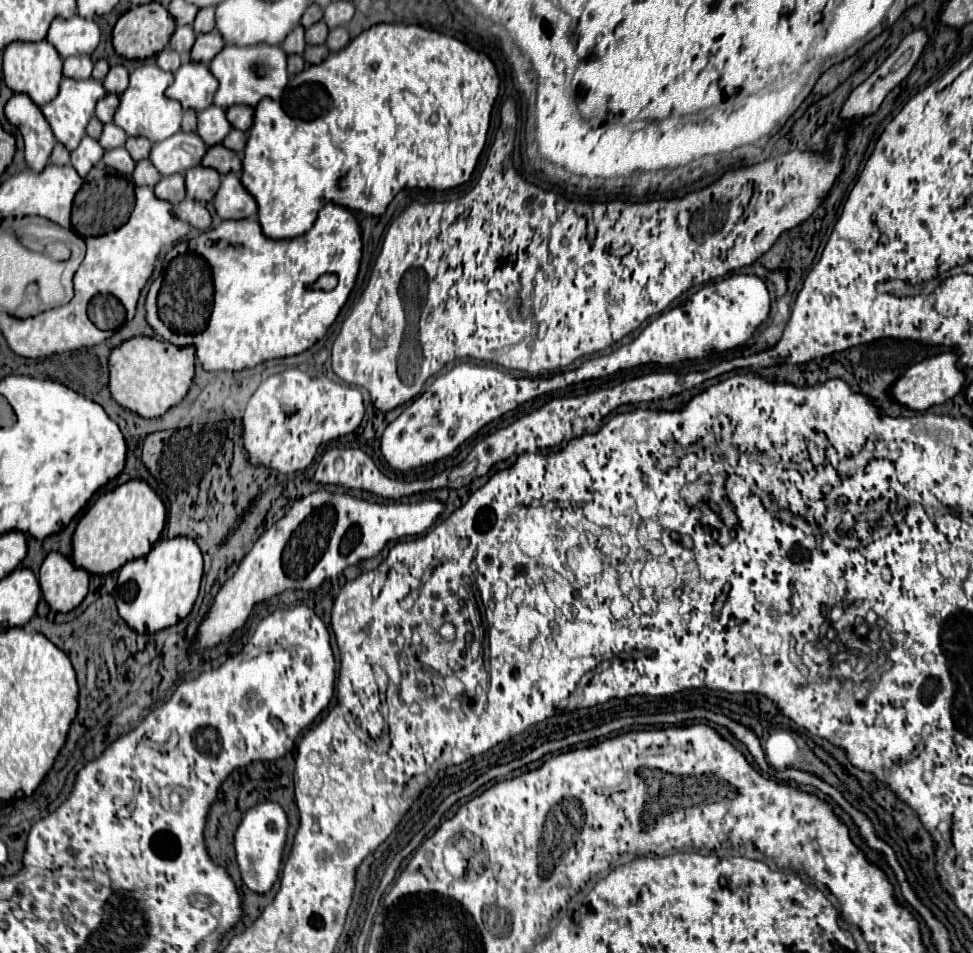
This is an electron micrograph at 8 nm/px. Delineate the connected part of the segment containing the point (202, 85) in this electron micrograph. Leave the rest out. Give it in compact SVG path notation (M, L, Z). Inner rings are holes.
M188 61L176 71L174 83L166 89L166 97L180 101L182 109L200 111L212 105L216 91L218 79L210 73L208 65Z

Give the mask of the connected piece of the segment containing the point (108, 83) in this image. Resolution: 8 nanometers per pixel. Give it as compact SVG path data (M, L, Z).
M122 65L110 67L110 71L108 71L106 79L104 79L104 89L106 89L108 93L120 95L126 87L128 87L128 71L126 71Z

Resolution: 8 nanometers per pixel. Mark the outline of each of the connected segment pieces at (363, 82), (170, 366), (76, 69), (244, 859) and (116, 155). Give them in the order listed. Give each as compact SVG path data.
M378 23L360 33L356 39L350 41L348 47L344 47L338 53L330 53L320 65L308 65L304 71L294 75L286 89L282 99L262 99L254 109L254 125L250 129L250 137L246 143L244 159L242 159L242 185L252 193L252 197L258 203L258 223L262 227L262 233L268 239L290 239L298 237L311 229L317 219L318 213L327 202L342 205L352 211L362 211L366 215L384 215L388 203L400 193L402 189L452 189L470 179L474 173L480 158L480 153L486 145L486 135L490 127L490 113L492 103L498 95L498 73L494 63L488 55L474 51L466 43L424 29L420 25L394 25L394 23Z
M132 337L118 345L110 355L110 393L124 409L152 419L178 405L194 377L194 347L174 347L162 339Z
M68 57L64 59L64 77L70 79L88 79L92 73L90 57Z
M260 803L252 807L242 823L236 829L234 847L236 847L236 863L242 875L244 885L254 893L266 893L278 879L278 871L282 865L282 849L286 843L286 829L288 819L284 809L278 803Z
M118 147L118 149L110 149L104 153L102 161L110 167L110 169L116 169L118 173L124 173L124 175L130 175L132 169L136 167L136 163L132 161L132 157L128 155L128 151L124 147Z

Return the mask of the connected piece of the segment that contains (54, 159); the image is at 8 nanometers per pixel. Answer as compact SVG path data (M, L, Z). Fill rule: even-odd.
M62 143L54 145L54 151L50 155L50 163L54 163L54 165L68 165L70 163L70 153Z

